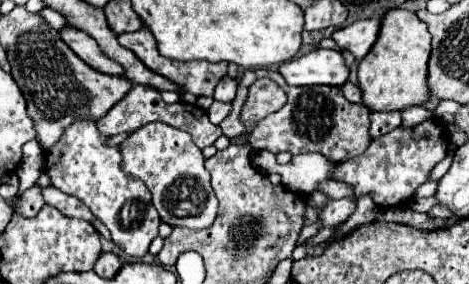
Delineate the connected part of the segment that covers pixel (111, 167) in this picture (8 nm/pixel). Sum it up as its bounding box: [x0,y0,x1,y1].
[45,121,161,257]

